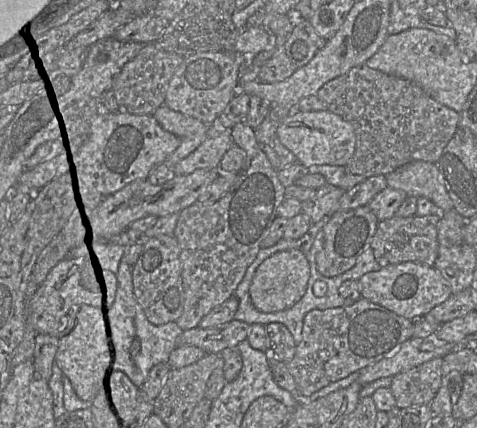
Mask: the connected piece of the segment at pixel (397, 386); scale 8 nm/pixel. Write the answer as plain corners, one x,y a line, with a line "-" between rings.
435,358
392,377
390,390
399,409
429,405
441,381
443,358

